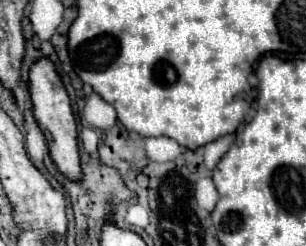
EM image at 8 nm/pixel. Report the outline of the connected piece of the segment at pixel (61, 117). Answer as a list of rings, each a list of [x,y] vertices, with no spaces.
[[[48,57],[38,59],[28,73],[28,91],[32,97],[32,111],[34,117],[48,141],[50,155],[58,169],[68,177],[68,179],[80,179],[80,157],[78,157],[78,133],[76,133],[76,119],[72,113],[70,97],[66,93],[66,87],[62,83],[60,73],[56,71],[54,63]]]

